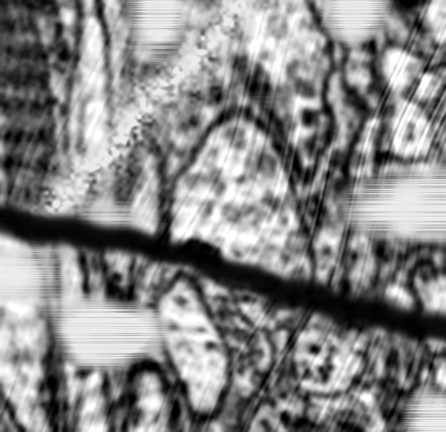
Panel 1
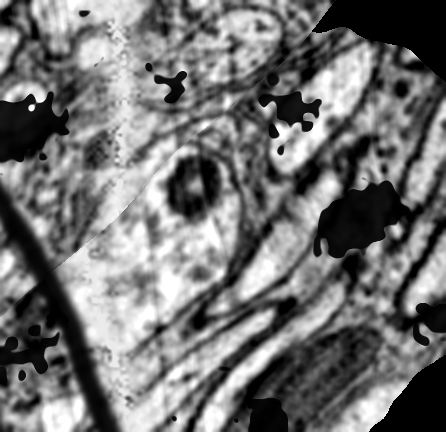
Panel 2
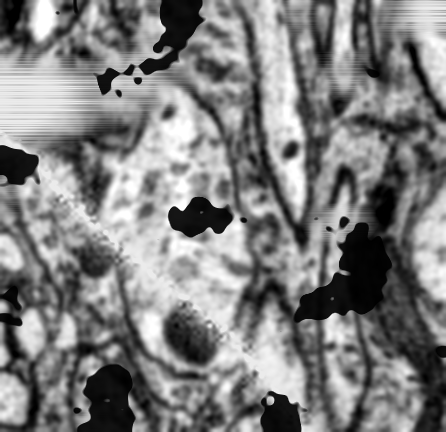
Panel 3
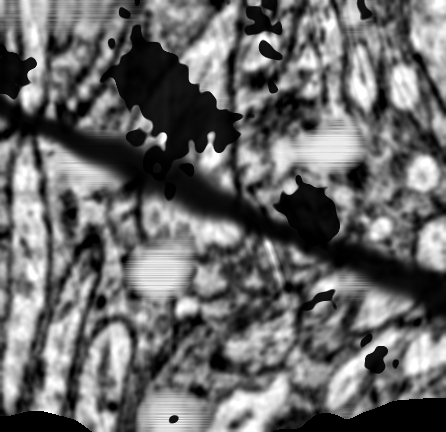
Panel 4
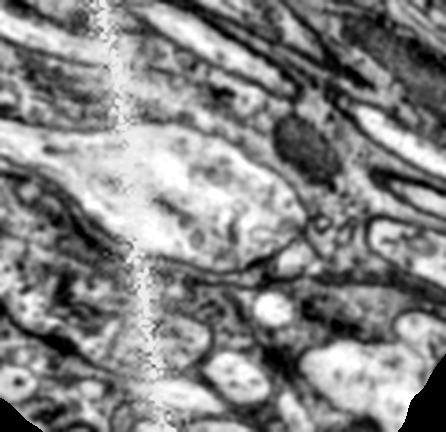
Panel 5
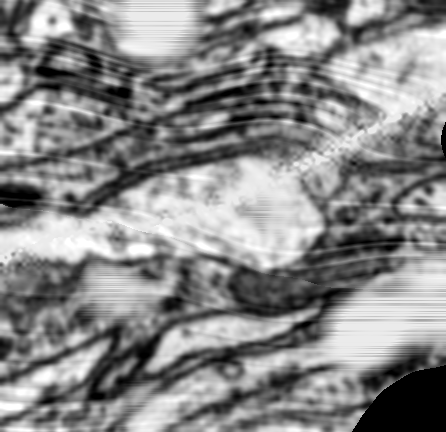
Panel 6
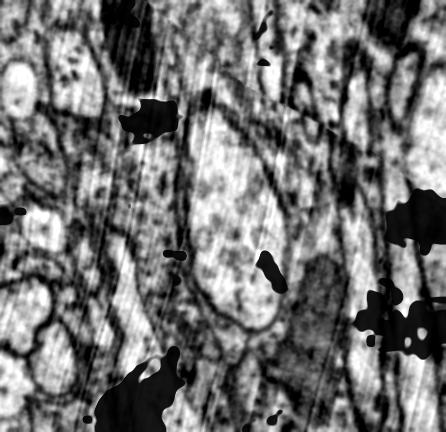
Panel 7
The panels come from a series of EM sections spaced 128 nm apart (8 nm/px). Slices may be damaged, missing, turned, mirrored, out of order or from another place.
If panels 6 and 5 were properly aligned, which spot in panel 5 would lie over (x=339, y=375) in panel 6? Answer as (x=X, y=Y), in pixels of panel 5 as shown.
(x=370, y=54)

